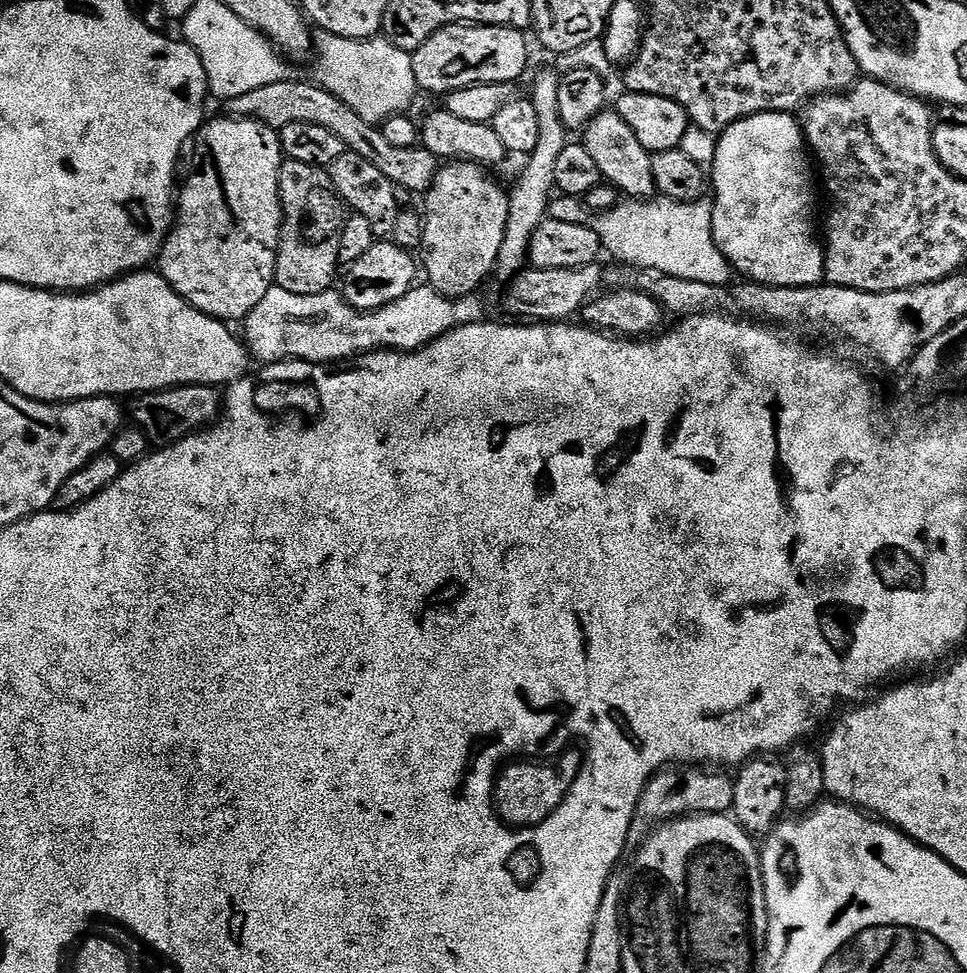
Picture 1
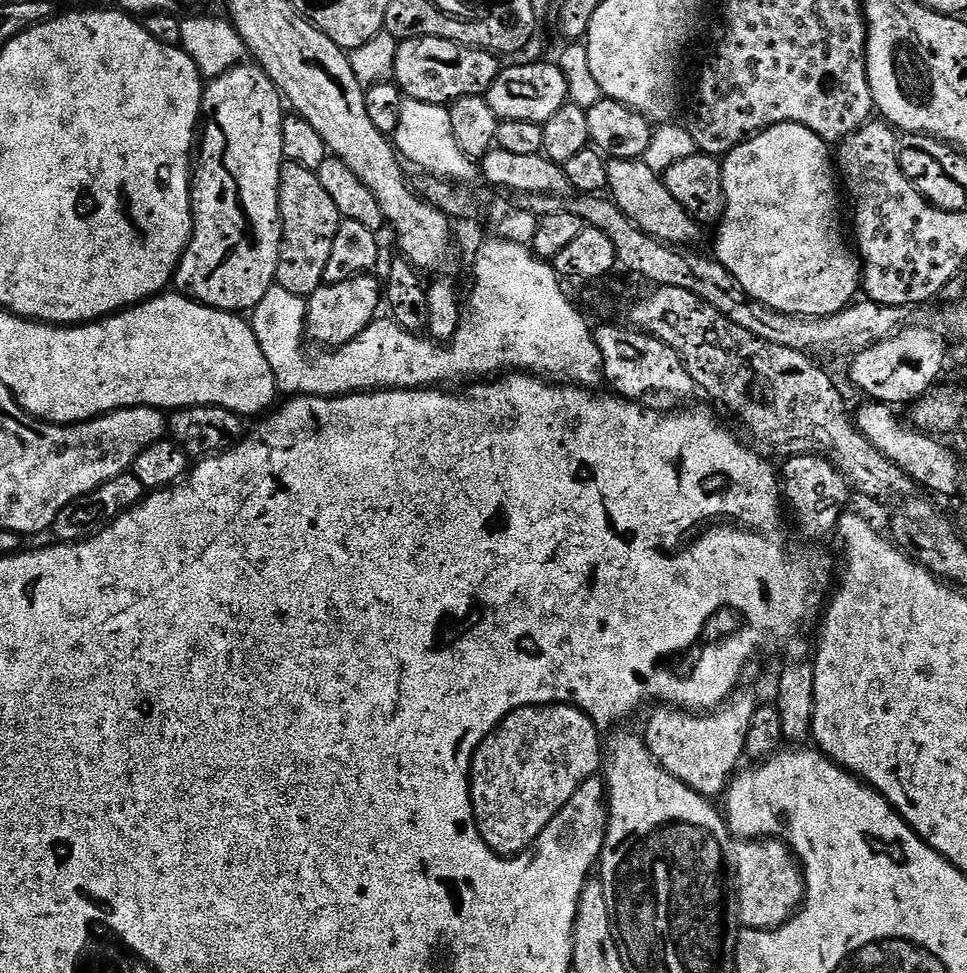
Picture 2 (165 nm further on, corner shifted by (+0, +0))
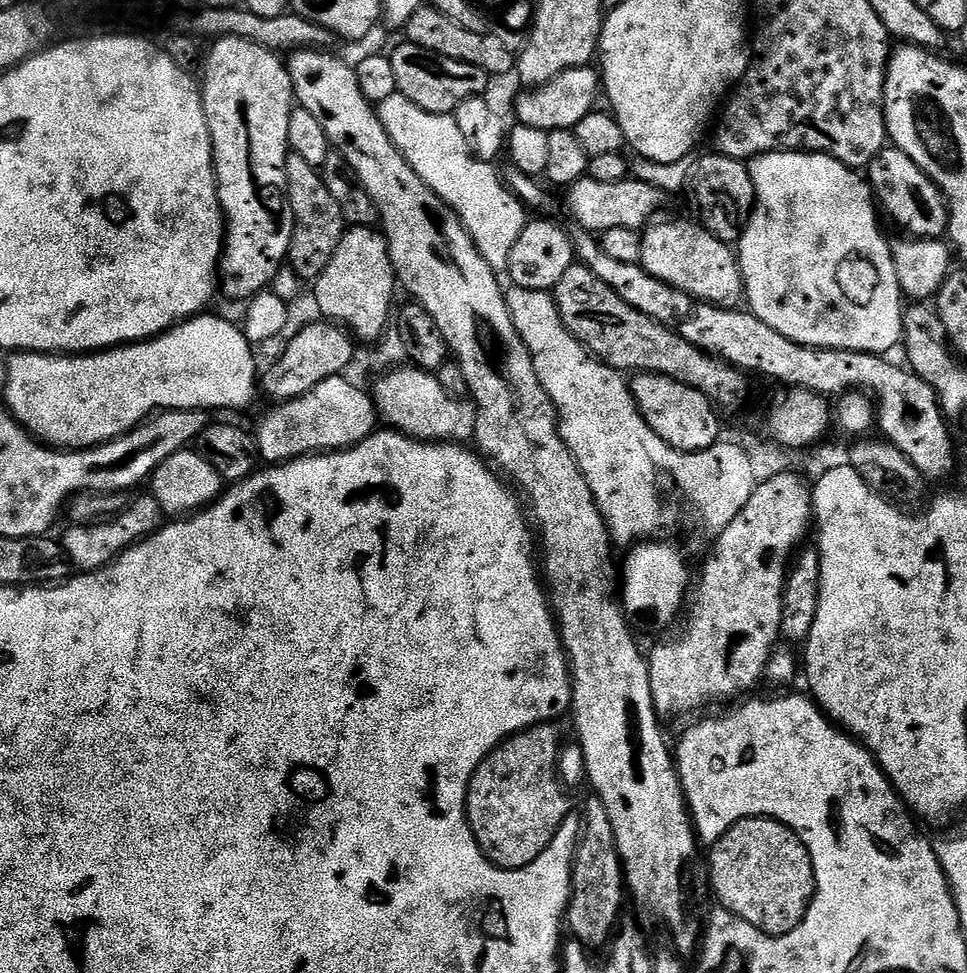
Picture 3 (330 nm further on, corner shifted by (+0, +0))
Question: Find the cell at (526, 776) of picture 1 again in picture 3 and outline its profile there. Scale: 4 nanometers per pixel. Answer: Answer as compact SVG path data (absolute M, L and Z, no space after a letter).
M555 723L536 724L526 731L517 732L508 741L503 742L499 748L496 748L486 759L483 760L479 770L475 771L471 776L471 781L468 784L467 792L467 812L468 824L471 826L476 841L478 841L483 854L493 865L502 869L522 869L529 865L534 859L538 858L546 846L553 841L554 834L561 828L561 822L565 817L571 815L570 800L564 795L565 787L559 778L559 761L560 761L560 732L556 728Z

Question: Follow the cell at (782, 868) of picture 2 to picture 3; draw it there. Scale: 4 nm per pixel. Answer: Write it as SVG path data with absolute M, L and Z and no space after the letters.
M748 816L739 820L722 838L716 840L709 852L709 883L725 911L742 917L744 921L750 922L757 930L768 935L779 932L784 936L804 920L816 892L816 875L808 847L792 828L772 817Z

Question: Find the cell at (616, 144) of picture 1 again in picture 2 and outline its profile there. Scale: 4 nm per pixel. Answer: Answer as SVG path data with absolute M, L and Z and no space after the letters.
M608 160L608 192L610 199L620 207L622 214L630 218L646 234L669 246L696 246L700 240L701 225L697 224L666 190L663 179L650 165L639 160Z

